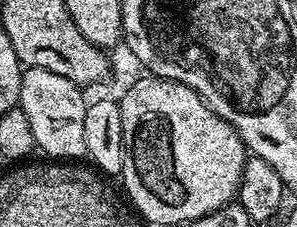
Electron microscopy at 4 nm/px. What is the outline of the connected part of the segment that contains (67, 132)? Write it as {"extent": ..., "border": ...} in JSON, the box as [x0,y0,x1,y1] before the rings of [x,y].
{"extent":[19,67,87,161],"border":[[[25,67],[21,73],[21,98],[19,106],[27,113],[31,133],[35,133],[36,150],[46,151],[53,161],[81,161],[86,158],[83,141],[83,117],[87,99],[81,96],[82,88],[51,69]]]}

